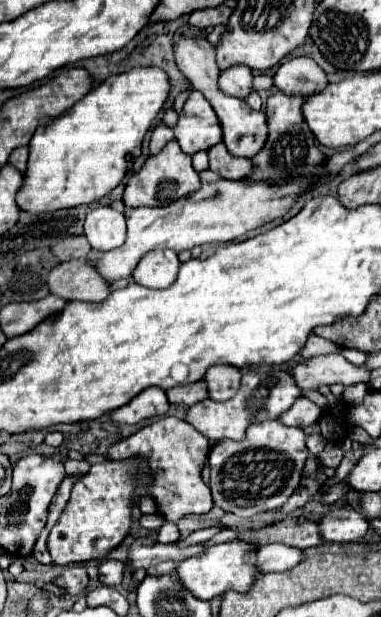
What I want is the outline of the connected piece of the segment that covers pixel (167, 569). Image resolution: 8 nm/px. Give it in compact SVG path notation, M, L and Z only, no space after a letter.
M172 561L162 562L156 566L147 569L147 574L152 576L160 576L164 574L171 574L175 571L176 564Z

